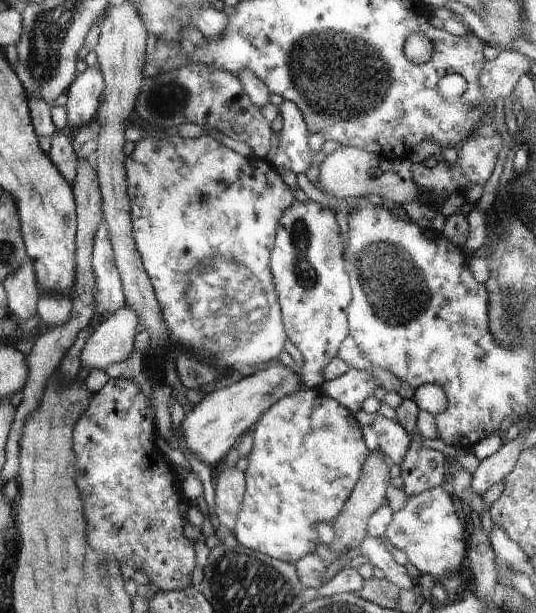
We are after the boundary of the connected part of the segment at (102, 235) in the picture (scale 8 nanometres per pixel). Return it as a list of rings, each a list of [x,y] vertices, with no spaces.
[[[106,221],[101,224],[96,237],[94,268],[98,279],[98,312],[103,319],[109,319],[109,315],[113,316],[128,305],[128,297],[118,266],[112,233]]]

